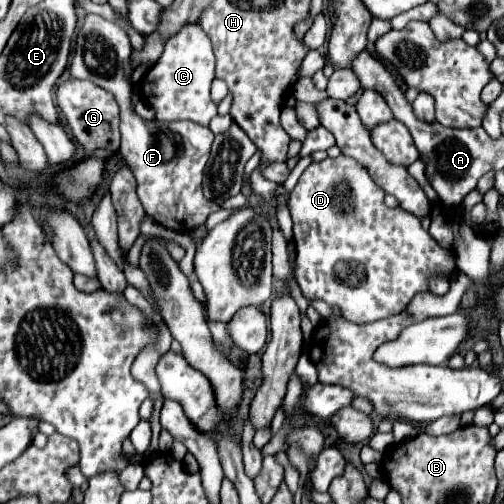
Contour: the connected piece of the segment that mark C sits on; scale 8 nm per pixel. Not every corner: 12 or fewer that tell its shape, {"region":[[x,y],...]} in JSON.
{"region":[[197,23],[141,81],[159,121],[209,125],[215,55]]}

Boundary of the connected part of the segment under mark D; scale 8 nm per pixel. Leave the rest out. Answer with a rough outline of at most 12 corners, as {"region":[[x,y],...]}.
{"region":[[351,157],[311,163],[289,209],[305,299],[351,323],[457,275]]}

